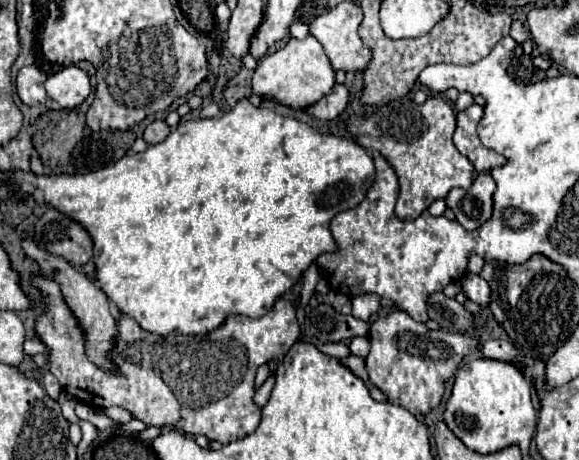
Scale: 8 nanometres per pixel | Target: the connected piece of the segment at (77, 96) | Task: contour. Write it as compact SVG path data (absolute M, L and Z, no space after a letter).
M69 66L49 76L45 90L61 108L75 108L89 96L91 84L87 72L77 66Z

